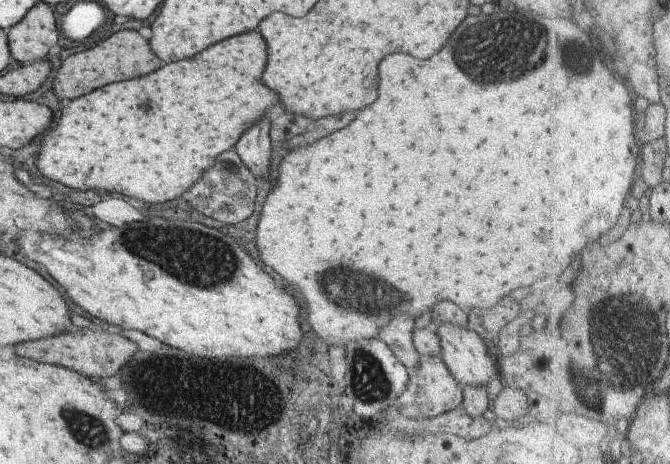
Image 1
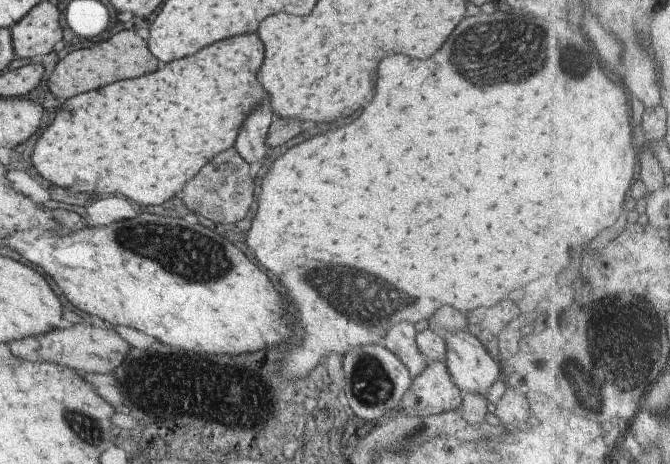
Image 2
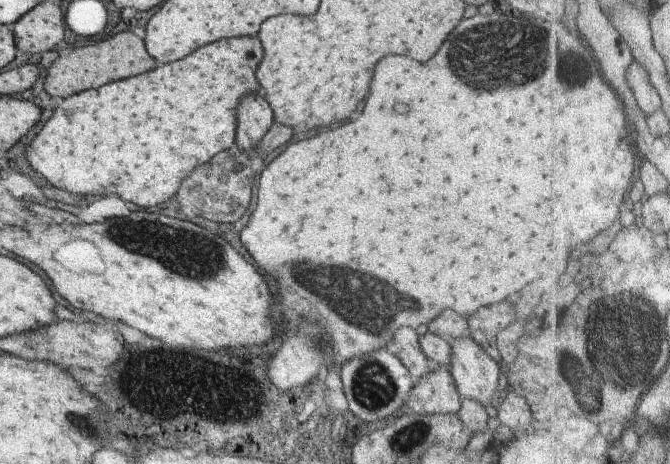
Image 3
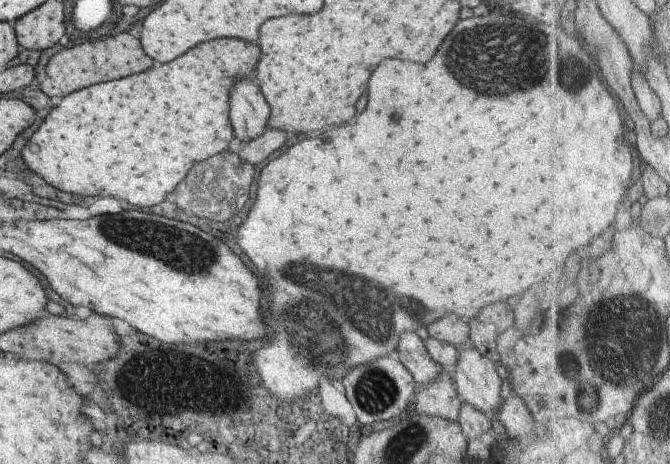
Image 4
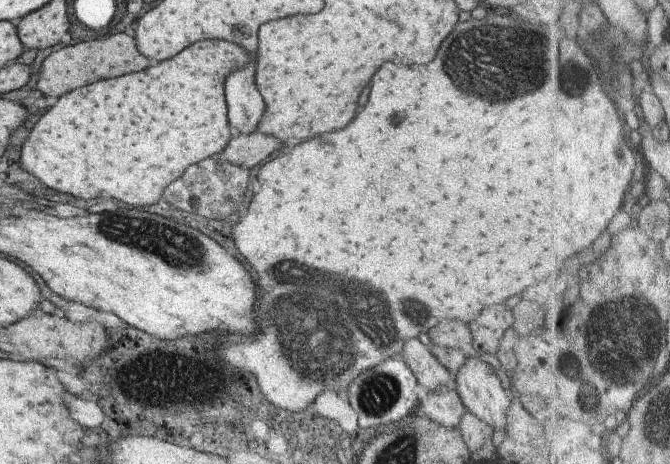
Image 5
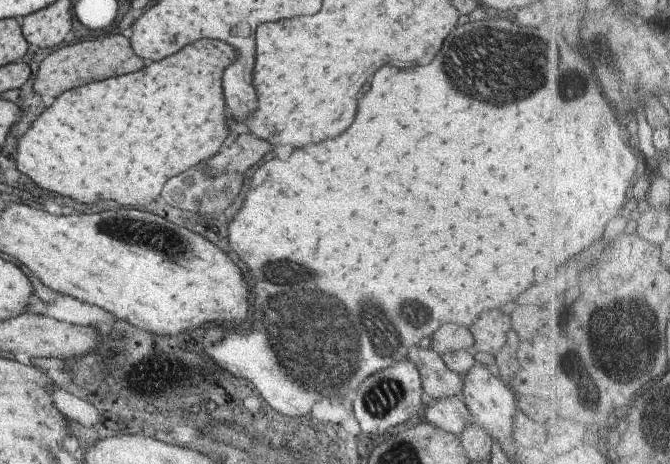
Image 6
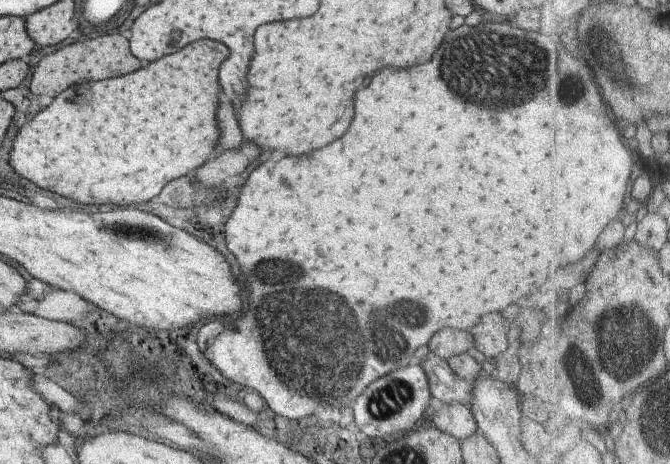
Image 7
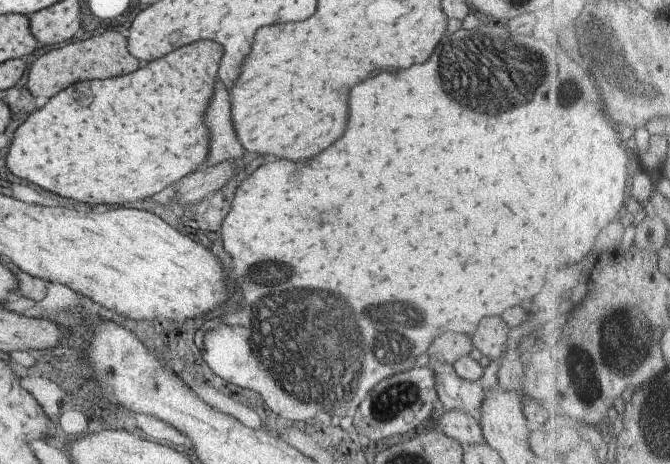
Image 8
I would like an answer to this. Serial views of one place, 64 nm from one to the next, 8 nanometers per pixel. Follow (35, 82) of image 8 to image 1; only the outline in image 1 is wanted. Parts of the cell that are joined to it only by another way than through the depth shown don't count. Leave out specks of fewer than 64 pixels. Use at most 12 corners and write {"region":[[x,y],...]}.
{"region":[[119,30],[66,57],[53,78],[69,100],[149,74],[147,39]]}

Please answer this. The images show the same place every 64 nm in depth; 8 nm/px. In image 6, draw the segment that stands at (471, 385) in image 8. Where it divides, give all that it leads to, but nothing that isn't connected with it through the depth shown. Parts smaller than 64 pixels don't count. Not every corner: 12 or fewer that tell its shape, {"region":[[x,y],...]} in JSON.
{"region":[[415,343],[405,358],[416,368],[422,392],[461,397],[462,380],[433,349]]}

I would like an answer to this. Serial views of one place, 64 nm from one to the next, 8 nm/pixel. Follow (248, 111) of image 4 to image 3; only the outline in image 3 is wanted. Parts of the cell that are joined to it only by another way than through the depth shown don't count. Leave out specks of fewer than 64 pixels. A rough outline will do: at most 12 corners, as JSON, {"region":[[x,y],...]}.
{"region":[[261,93],[236,106],[234,142],[249,155],[273,121]]}

